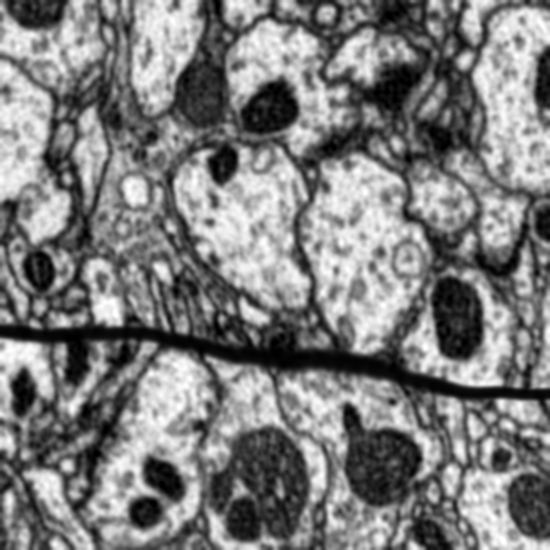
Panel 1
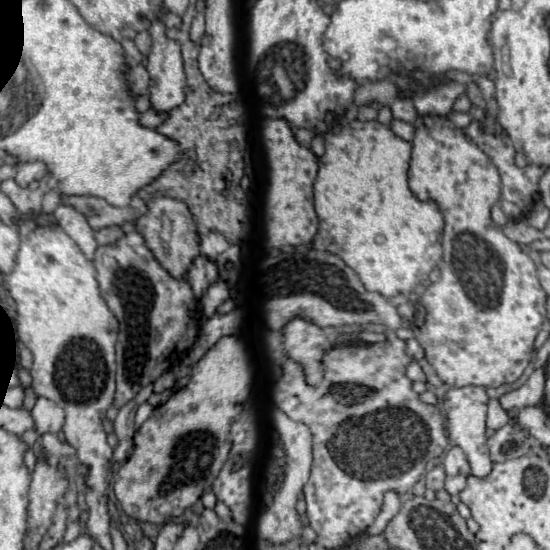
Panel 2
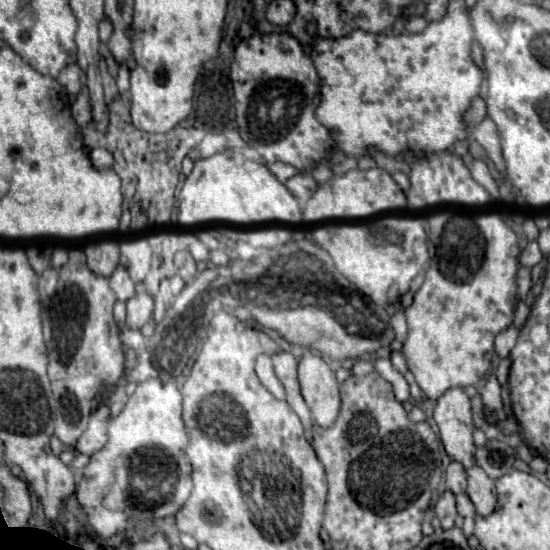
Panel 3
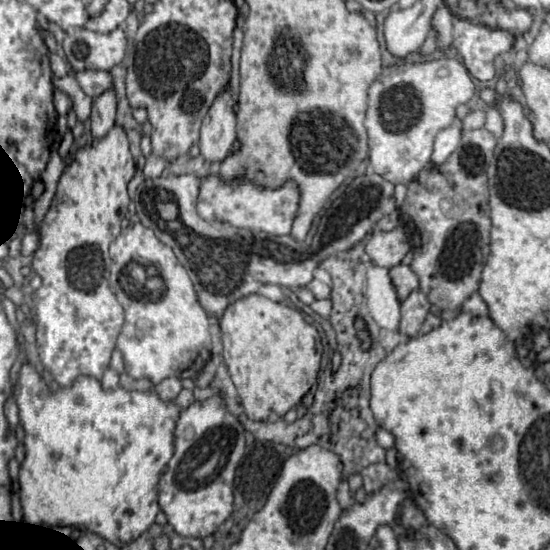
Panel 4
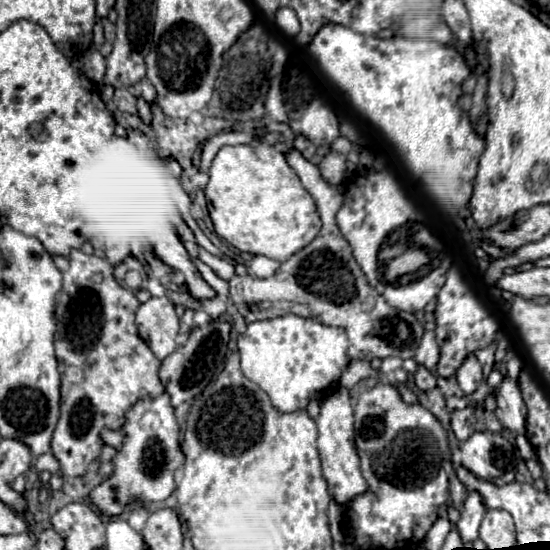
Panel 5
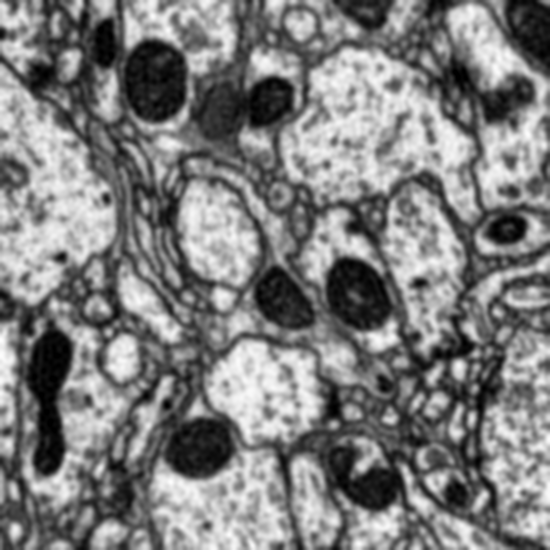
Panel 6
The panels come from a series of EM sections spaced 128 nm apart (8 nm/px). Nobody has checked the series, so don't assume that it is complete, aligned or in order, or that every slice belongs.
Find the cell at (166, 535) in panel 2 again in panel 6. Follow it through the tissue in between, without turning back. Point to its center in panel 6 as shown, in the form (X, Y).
(139, 547)

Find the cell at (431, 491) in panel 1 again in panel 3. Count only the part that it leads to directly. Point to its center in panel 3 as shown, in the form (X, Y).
(445, 509)

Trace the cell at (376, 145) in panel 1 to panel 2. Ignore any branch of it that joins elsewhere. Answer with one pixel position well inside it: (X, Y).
(405, 131)

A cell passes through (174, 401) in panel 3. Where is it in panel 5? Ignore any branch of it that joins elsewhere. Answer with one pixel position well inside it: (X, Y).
(145, 469)

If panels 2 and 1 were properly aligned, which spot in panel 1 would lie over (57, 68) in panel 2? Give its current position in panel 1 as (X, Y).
(0, 123)

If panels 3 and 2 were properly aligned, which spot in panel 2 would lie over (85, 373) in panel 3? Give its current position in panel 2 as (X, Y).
(156, 346)

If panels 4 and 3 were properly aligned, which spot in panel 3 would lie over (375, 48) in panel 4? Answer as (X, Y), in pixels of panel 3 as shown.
(186, 519)

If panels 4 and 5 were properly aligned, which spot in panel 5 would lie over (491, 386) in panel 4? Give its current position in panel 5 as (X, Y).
(25, 184)

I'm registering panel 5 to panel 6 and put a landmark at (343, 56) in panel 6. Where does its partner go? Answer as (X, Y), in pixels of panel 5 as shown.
(327, 50)

